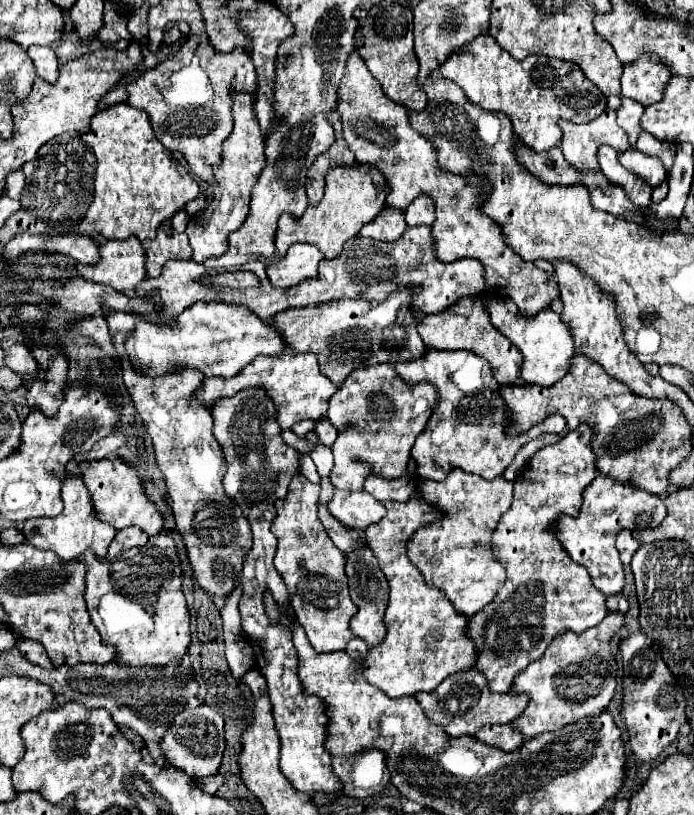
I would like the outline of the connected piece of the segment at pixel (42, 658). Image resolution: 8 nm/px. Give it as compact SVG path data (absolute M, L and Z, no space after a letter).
M21 638L21 640L17 642L17 648L19 648L19 652L21 652L29 662L39 664L41 668L47 668L47 670L53 668L53 664L51 664L51 660L49 660L45 648L43 648L39 642L33 642L33 640L25 640L25 638Z

